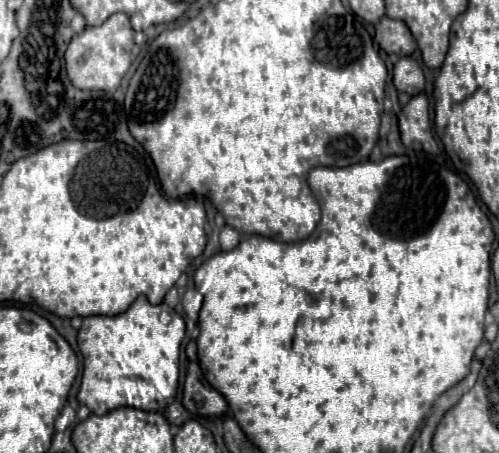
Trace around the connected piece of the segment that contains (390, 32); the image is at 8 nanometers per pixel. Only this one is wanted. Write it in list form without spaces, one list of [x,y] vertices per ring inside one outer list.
[[[384,16],[376,24],[376,40],[380,48],[388,54],[398,54],[398,56],[408,56],[416,50],[416,42],[412,38],[410,28],[402,20],[394,20]]]

